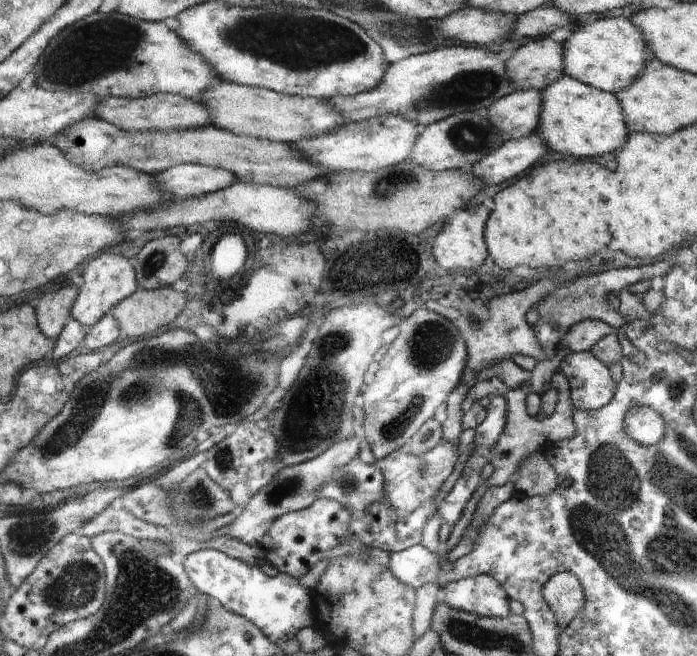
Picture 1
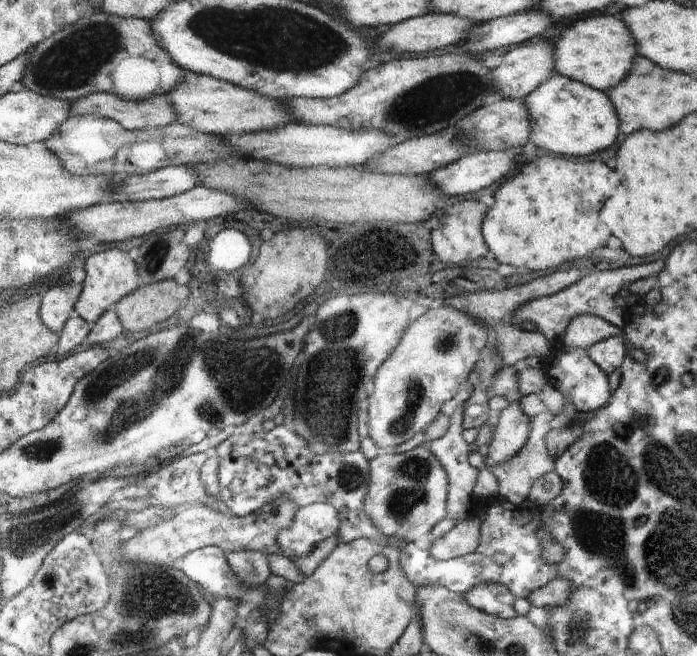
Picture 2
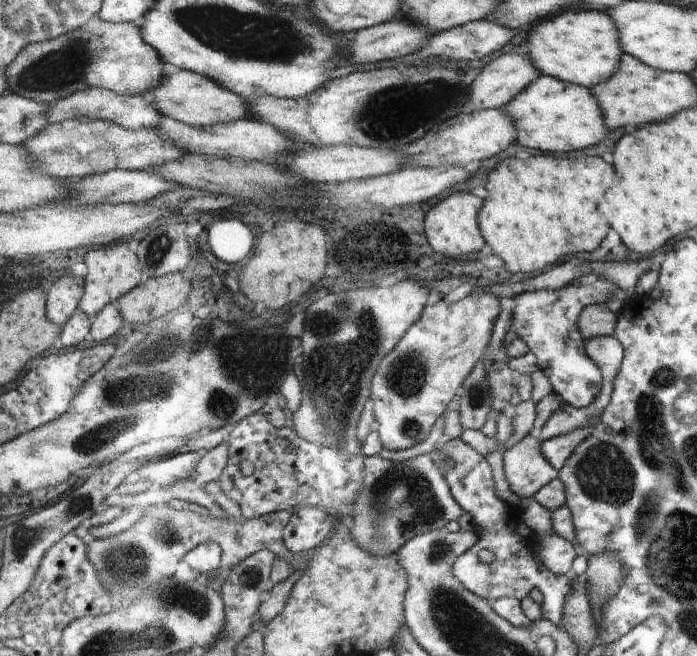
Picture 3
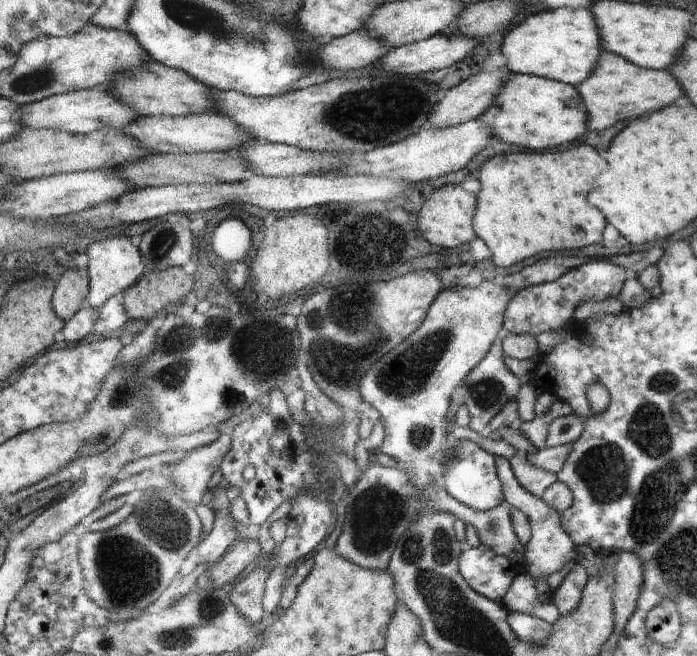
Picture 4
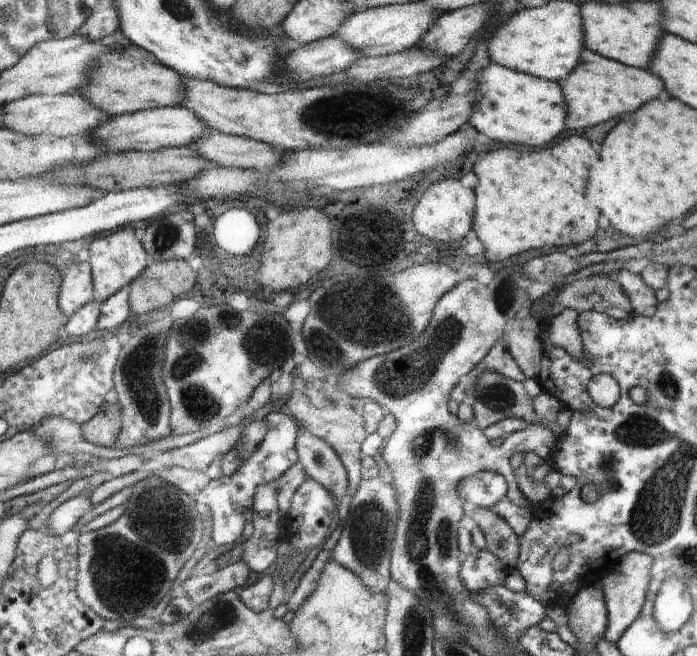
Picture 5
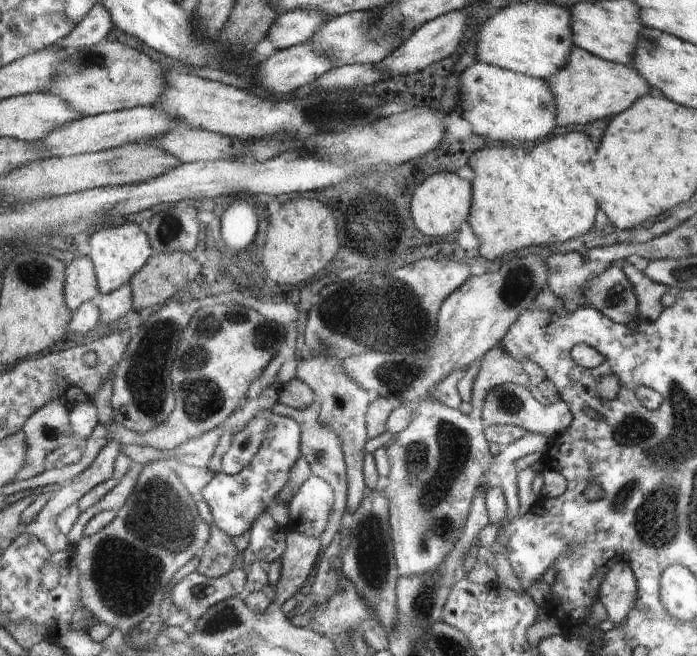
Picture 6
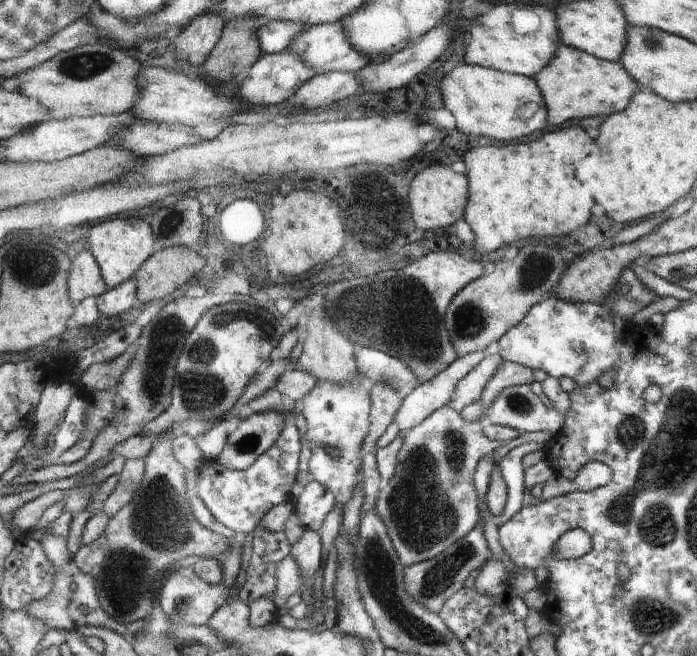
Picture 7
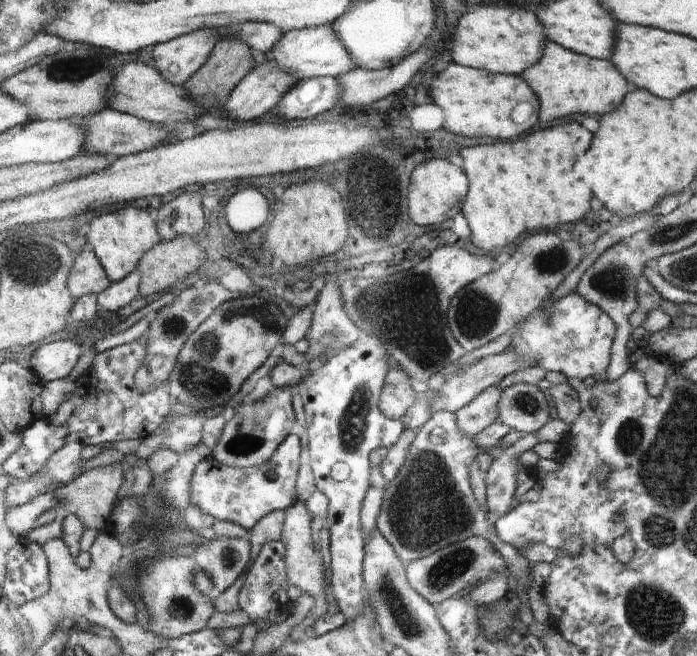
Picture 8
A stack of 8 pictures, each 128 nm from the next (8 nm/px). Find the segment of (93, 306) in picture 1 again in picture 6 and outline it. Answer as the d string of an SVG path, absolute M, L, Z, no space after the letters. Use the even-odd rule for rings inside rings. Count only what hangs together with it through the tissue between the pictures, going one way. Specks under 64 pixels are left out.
M124 221L124 224L117 226L108 226L108 228L102 226L90 237L88 256L93 260L93 266L96 268L98 287L102 294L108 294L132 280L134 274L154 253L150 246L150 238L138 228L138 225L136 222Z

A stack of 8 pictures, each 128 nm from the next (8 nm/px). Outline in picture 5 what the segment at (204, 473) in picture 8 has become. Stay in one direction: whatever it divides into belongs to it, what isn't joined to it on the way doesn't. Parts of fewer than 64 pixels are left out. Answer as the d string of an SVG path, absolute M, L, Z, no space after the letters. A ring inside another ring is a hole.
M284 410L271 411L266 417L268 426L265 439L258 446L256 453L252 454L232 476L220 476L212 479L202 490L201 500L210 508L212 517L212 538L218 546L234 544L240 536L246 520L253 517L253 502L257 489L270 481L283 477L296 462L296 436L298 428L292 418L286 416Z

